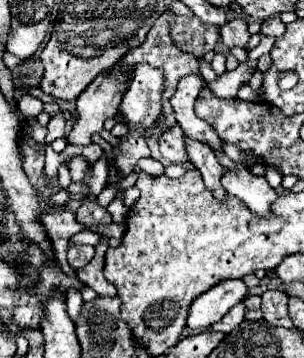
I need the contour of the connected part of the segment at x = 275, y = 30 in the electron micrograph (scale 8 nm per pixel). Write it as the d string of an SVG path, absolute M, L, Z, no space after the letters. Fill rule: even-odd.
M272 16L270 20L266 20L266 22L262 22L262 28L260 28L260 34L264 34L264 36L274 36L274 38L278 38L278 36L282 36L284 34L284 22L278 18L278 16Z

